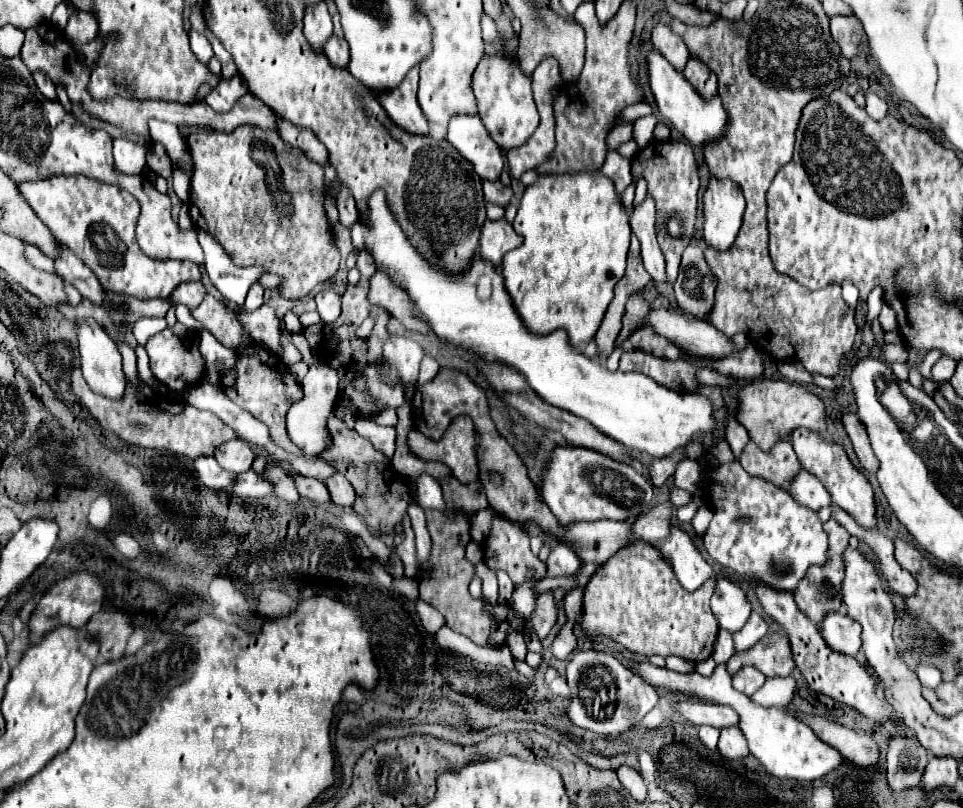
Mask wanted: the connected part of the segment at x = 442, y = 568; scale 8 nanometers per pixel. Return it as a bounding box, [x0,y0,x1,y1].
[422,476,558,646]

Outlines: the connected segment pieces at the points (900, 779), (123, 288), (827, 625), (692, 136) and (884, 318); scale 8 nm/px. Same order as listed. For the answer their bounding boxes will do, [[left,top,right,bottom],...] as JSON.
[[886,736,928,790],[18,176,202,300],[820,612,860,656],[648,52,728,146],[878,304,898,332]]

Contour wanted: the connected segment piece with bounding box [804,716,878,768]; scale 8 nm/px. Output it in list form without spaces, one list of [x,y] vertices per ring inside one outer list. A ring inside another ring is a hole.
[[[804,716],[804,722],[828,744],[832,744],[844,758],[856,766],[874,766],[878,762],[878,744],[870,734],[850,730],[820,716]]]

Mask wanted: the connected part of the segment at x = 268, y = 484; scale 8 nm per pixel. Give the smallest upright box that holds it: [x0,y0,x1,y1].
[234,470,274,498]

